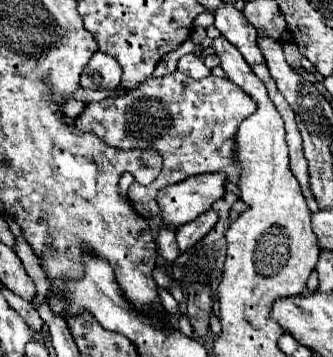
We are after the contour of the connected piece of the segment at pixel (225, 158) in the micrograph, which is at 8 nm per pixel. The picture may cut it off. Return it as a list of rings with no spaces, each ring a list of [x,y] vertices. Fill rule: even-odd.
[[[174,71],[164,77],[150,77],[148,81],[140,83],[136,89],[126,91],[124,95],[114,95],[106,97],[104,101],[90,103],[82,111],[82,115],[76,117],[78,129],[90,131],[98,135],[106,145],[118,147],[118,149],[134,149],[134,147],[154,147],[163,159],[162,171],[154,183],[150,185],[140,185],[132,183],[128,189],[128,199],[132,207],[142,215],[142,217],[156,217],[160,215],[160,209],[156,205],[156,193],[172,183],[180,183],[192,175],[200,173],[226,173],[232,183],[238,183],[238,169],[234,169],[234,137],[238,131],[238,125],[254,113],[256,105],[250,95],[242,93],[234,83],[228,79],[220,79],[214,75],[208,75],[204,79],[190,79],[180,71]]]

